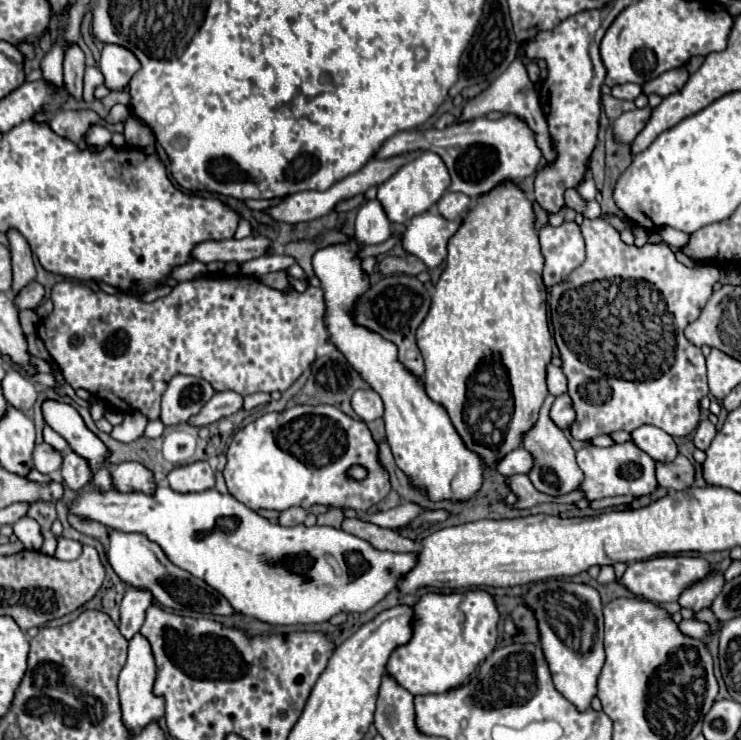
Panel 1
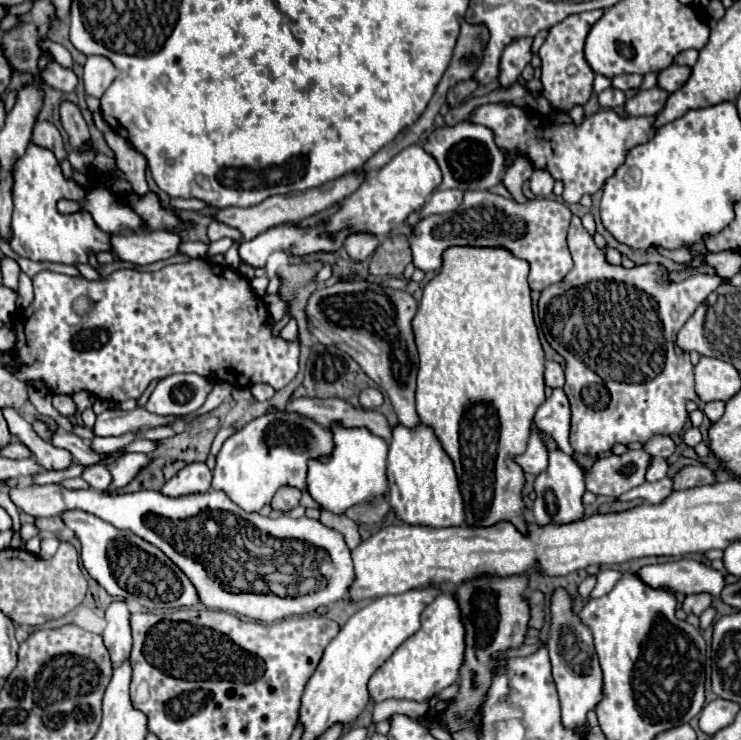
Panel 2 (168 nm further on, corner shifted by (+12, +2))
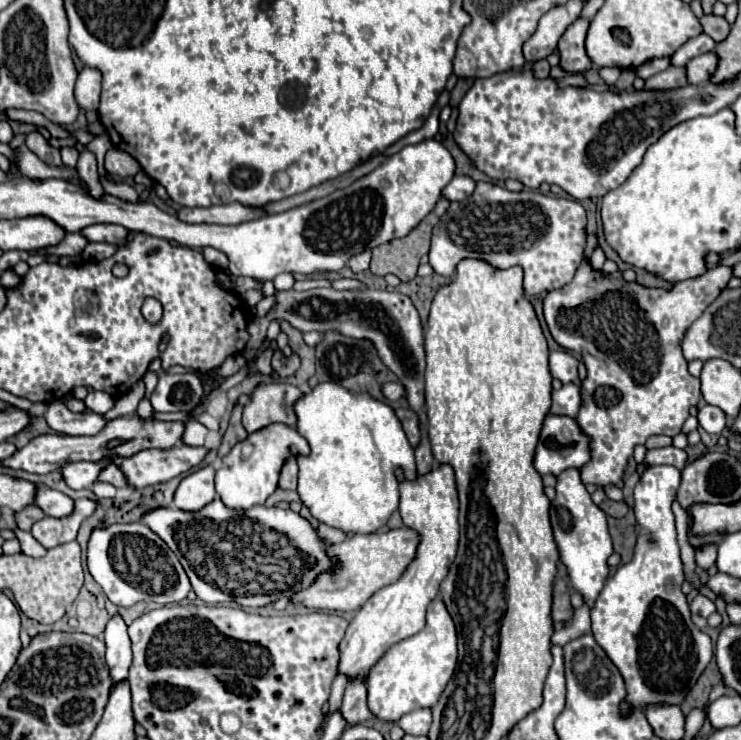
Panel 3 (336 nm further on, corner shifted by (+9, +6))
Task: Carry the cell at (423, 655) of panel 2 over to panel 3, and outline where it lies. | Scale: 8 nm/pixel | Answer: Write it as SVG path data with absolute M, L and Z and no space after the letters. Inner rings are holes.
M435 598L429 608L427 608L427 624L421 632L417 632L411 638L405 638L397 644L393 644L379 660L377 664L369 670L367 674L367 706L371 710L371 714L377 720L383 722L399 722L401 716L417 710L417 708L433 708L445 688L445 684L451 680L453 672L455 672L455 664L457 664L457 632L455 632L455 624L443 604L441 598Z

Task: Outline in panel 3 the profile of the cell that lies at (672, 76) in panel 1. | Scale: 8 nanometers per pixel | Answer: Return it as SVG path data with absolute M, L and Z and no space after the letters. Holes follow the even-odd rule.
M707 52L707 54L701 54L701 56L693 58L693 60L687 64L689 84L707 82L707 80L715 74L717 64L719 64L719 56L715 56L715 52Z

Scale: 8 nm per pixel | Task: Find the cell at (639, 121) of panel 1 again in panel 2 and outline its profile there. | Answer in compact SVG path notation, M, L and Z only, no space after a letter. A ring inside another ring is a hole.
M650 88L650 90L638 92L634 98L626 100L624 112L628 116L654 116L662 110L666 98L668 98L668 92L664 92L660 88Z

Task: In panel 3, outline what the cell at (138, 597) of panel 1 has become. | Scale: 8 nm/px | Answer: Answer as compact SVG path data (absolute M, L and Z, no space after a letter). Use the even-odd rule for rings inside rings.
M113 616L105 628L105 646L107 646L107 666L113 680L113 686L117 682L123 682L127 678L127 670L131 666L131 640L127 636L127 626L121 620L121 616Z

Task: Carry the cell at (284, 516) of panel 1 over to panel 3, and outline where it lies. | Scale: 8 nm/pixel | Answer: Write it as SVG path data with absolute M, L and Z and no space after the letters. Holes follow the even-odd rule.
M289 456L283 464L279 486L285 488L285 490L295 490L297 488L297 462L295 462L293 456Z

